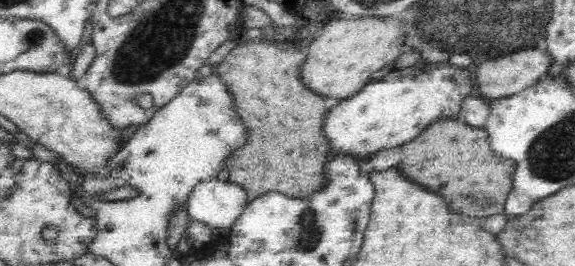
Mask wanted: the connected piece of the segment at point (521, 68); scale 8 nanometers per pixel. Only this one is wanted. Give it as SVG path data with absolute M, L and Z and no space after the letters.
M530 48L530 50L514 53L494 61L484 62L476 68L472 78L476 81L478 96L484 101L500 100L520 94L522 90L534 86L536 82L539 82L547 75L552 59L550 59L550 54L546 51L546 48Z

